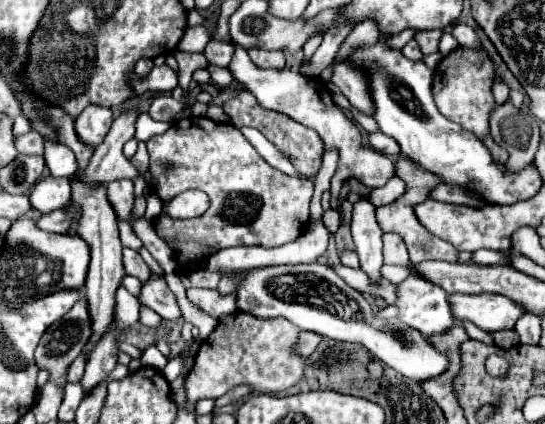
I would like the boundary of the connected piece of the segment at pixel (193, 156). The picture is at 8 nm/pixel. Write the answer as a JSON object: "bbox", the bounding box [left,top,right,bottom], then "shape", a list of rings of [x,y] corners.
{"bbox":[147,117,313,267],"shape":[[[183,117],[183,119],[179,119],[179,123],[171,125],[163,135],[151,137],[151,139],[147,141],[147,149],[149,149],[149,155],[151,155],[151,173],[153,173],[153,177],[157,179],[157,189],[155,189],[155,191],[157,191],[157,195],[159,195],[161,199],[173,199],[175,195],[179,195],[179,193],[183,193],[183,191],[187,191],[187,189],[205,191],[205,193],[209,195],[209,199],[211,199],[211,207],[209,207],[201,217],[197,217],[197,219],[185,219],[185,221],[181,221],[181,219],[171,219],[171,217],[157,217],[157,221],[155,221],[155,229],[157,229],[157,235],[159,235],[159,237],[163,237],[165,241],[177,241],[177,243],[175,243],[175,257],[177,257],[179,267],[187,267],[187,265],[191,265],[191,263],[203,261],[205,255],[203,255],[203,251],[199,251],[199,245],[201,245],[201,243],[211,245],[211,247],[221,247],[221,249],[223,249],[223,247],[233,247],[233,245],[279,247],[279,245],[285,245],[285,243],[297,239],[297,237],[303,233],[303,229],[309,225],[309,203],[311,203],[311,195],[313,195],[313,181],[309,181],[309,179],[299,179],[299,177],[289,177],[289,175],[281,173],[279,169],[273,169],[273,167],[257,153],[257,149],[243,137],[243,133],[241,133],[237,127],[233,127],[233,125],[215,123],[215,121],[207,119],[207,117]]]}

